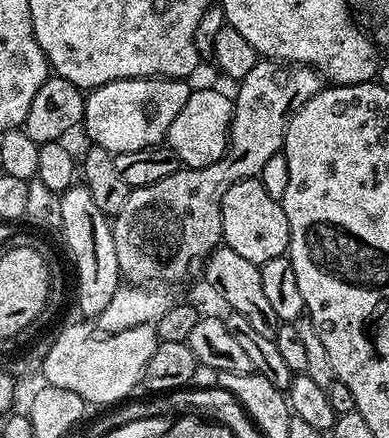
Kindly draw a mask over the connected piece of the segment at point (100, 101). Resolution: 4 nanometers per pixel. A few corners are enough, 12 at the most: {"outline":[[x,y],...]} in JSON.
{"outline":[[119,79],[85,93],[83,130],[114,155],[168,138],[190,82]]}

